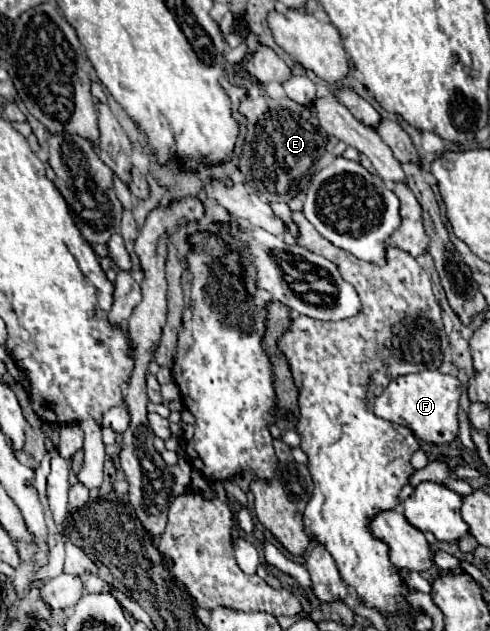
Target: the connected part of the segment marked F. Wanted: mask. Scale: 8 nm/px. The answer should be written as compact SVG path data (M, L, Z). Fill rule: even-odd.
M435 371L401 375L389 383L389 387L375 397L375 413L381 419L395 421L413 431L413 435L421 441L445 445L457 437L457 407L461 397L461 383L457 377L443 375Z

